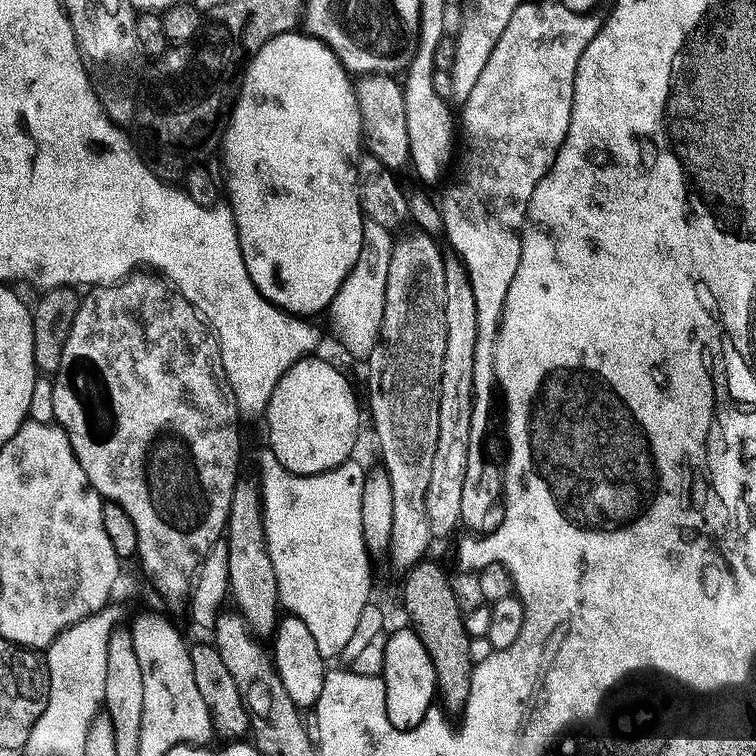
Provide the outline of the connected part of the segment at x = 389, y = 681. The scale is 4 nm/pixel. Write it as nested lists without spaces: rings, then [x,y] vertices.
[[[403,626],[388,640],[384,648],[383,707],[386,709],[390,722],[400,732],[417,728],[433,711],[438,700],[436,672],[434,662],[422,646],[422,638],[413,632],[411,627]]]

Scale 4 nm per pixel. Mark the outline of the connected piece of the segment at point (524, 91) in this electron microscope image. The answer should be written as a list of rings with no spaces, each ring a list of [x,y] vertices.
[[[559,2],[553,4],[528,4],[521,3],[520,8],[514,14],[514,18],[510,18],[510,26],[506,26],[506,34],[502,34],[502,38],[498,42],[498,46],[494,46],[494,54],[490,54],[490,62],[486,62],[486,70],[482,70],[482,78],[478,78],[478,86],[474,86],[474,94],[470,94],[470,98],[463,101],[464,108],[464,128],[462,124],[462,140],[464,136],[464,144],[468,147],[468,157],[464,160],[464,177],[460,180],[460,185],[456,188],[456,193],[449,198],[445,204],[442,204],[444,231],[446,238],[452,242],[453,248],[456,250],[455,255],[458,257],[464,269],[468,271],[468,281],[474,290],[474,302],[476,303],[476,314],[478,316],[478,344],[474,350],[474,402],[472,403],[473,418],[470,426],[470,462],[466,466],[466,491],[462,493],[462,516],[463,525],[476,531],[476,534],[484,534],[493,529],[497,523],[498,513],[503,509],[504,503],[504,473],[502,471],[502,460],[496,455],[501,455],[502,448],[496,445],[496,428],[492,425],[492,407],[497,407],[498,404],[498,385],[496,383],[496,347],[500,341],[500,323],[504,320],[504,307],[506,306],[506,298],[510,294],[510,286],[514,286],[514,274],[518,274],[518,266],[522,262],[522,250],[524,249],[524,238],[526,235],[526,225],[528,224],[528,211],[532,209],[532,199],[538,190],[538,186],[542,182],[542,178],[548,176],[548,171],[556,165],[558,154],[562,150],[562,146],[568,137],[570,130],[570,122],[574,114],[574,82],[578,74],[578,62],[582,62],[582,54],[586,54],[586,50],[590,45],[595,44],[600,26],[602,23],[599,15],[575,13],[563,7]]]

